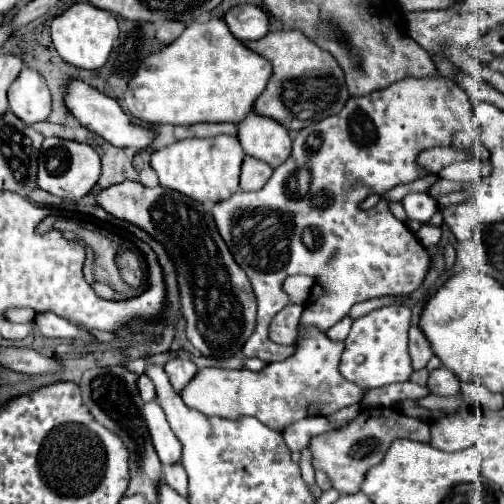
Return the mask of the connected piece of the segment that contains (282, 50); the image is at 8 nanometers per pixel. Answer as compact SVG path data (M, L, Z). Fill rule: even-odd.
M269 32L255 42L247 42L245 46L269 60L273 66L273 74L267 82L267 88L253 104L255 114L273 118L287 130L301 130L309 124L323 120L325 116L341 112L341 108L349 100L349 92L343 84L343 72L339 72L339 64L335 64L335 58L329 52L323 52L311 40L307 40L301 32Z

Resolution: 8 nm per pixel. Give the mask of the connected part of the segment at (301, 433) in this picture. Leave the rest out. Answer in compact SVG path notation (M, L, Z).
M321 416L305 418L305 420L295 422L291 428L287 428L283 432L283 438L285 438L291 452L301 452L303 448L307 448L311 436L323 434L323 432L327 432L331 428L333 428L333 424L331 424L329 418L321 418Z

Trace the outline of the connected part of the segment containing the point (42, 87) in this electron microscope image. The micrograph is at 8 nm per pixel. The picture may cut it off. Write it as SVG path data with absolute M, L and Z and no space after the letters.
M23 68L9 88L9 108L29 126L43 122L51 112L51 94L45 78L31 68Z

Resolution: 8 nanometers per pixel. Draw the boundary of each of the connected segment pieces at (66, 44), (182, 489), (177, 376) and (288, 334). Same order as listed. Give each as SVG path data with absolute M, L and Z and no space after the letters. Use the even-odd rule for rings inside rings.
M89 2L73 4L61 16L55 16L51 22L51 38L53 38L53 46L57 48L59 56L65 62L77 68L83 68L83 70L101 68L107 62L117 36L119 36L119 24L115 16L107 10L99 10L97 6Z
M181 464L175 466L163 466L163 478L167 486L171 486L175 492L179 492L183 498L187 498L187 474Z
M175 358L171 362L165 364L165 372L171 380L171 386L177 394L181 394L181 390L197 376L199 372L199 366L191 360L183 360L183 358Z
M287 304L281 312L277 312L275 318L271 320L269 338L279 344L291 344L295 340L295 328L297 328L297 320L299 320L301 310L303 310L303 306Z

